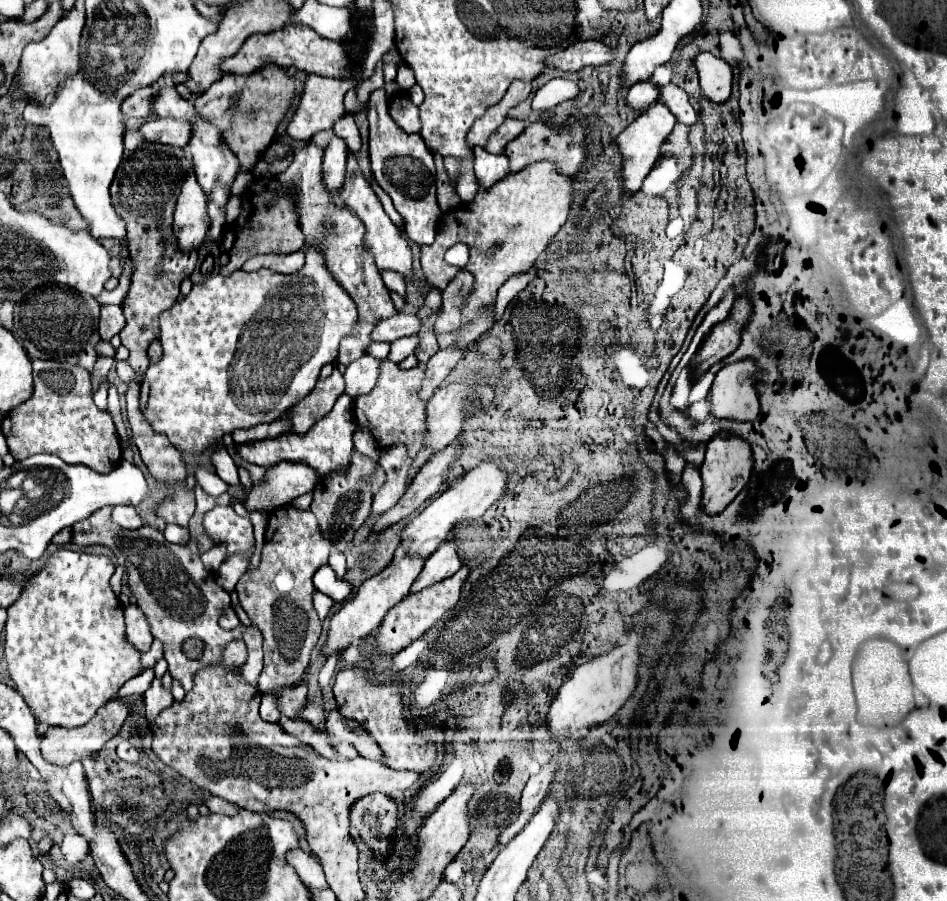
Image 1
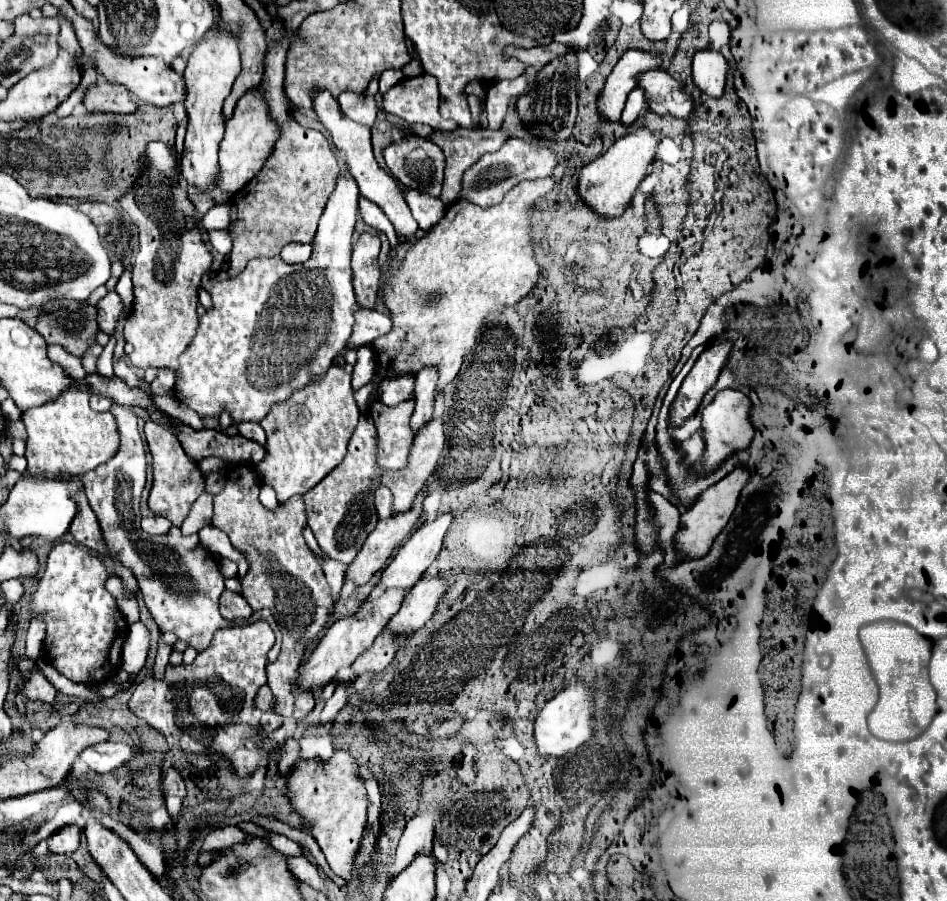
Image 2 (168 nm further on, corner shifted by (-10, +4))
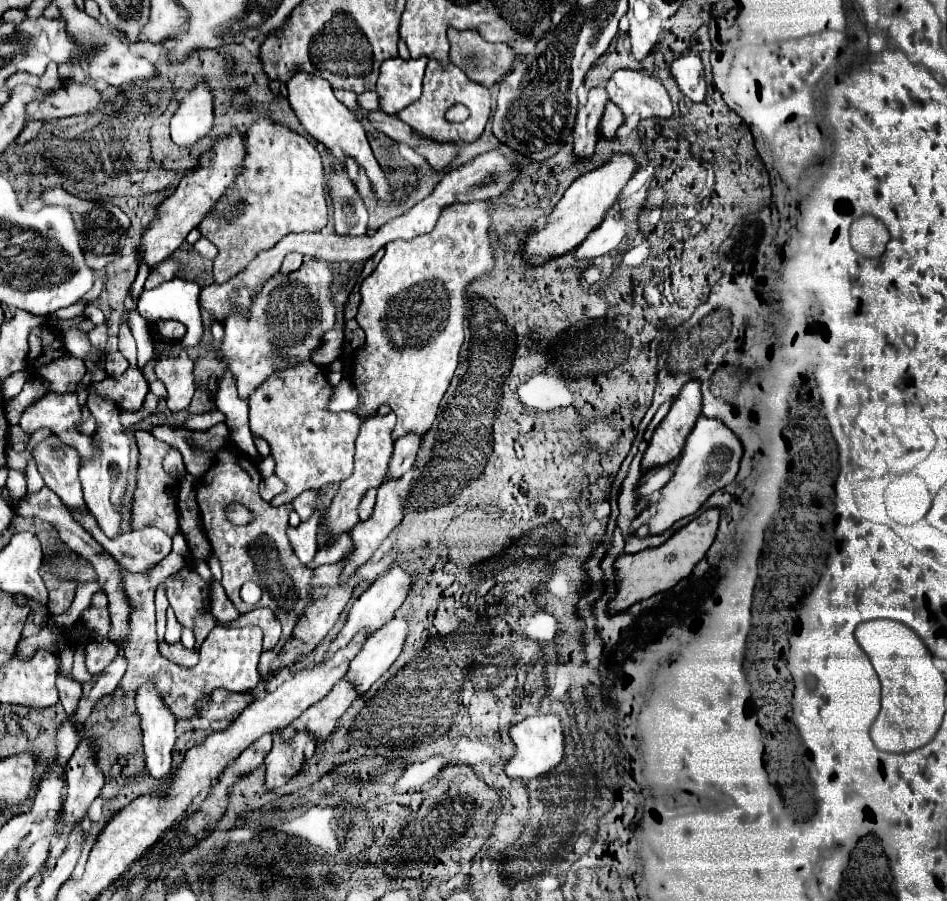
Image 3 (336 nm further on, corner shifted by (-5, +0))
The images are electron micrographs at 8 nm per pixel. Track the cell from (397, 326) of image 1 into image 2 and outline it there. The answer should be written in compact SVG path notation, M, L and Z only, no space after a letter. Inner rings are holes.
M356 308L354 312L354 330L352 336L348 340L348 346L362 346L362 344L370 344L372 340L386 336L386 332L390 332L392 328L392 320L388 314L382 312L370 312L370 310L360 310Z

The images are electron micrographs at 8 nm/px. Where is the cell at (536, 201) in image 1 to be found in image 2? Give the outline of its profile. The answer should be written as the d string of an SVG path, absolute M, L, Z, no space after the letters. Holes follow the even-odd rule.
M554 178L522 180L510 192L506 192L498 206L490 208L470 204L468 200L456 200L446 208L444 218L430 230L430 234L408 248L402 262L392 262L390 270L386 272L382 300L392 312L394 328L390 334L374 340L374 348L378 352L378 376L416 376L418 370L434 364L440 370L440 392L458 376L464 356L476 346L476 332L482 332L488 316L518 304L538 282L540 266L534 254L532 214L538 198L552 192L554 184Z

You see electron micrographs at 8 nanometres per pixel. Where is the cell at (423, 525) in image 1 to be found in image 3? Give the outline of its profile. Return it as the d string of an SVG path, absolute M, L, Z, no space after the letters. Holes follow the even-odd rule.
M399 566L389 568L379 580L375 580L375 582L353 602L353 606L351 606L351 610L349 610L349 614L347 614L345 626L343 626L341 632L335 636L335 640L331 642L331 646L329 646L329 650L325 652L325 658L323 658L323 660L327 660L329 656L333 656L339 648L347 646L359 632L363 632L363 634L373 634L373 632L377 632L379 628L383 628L383 626L393 618L395 610L403 604L407 592L409 592L409 572L407 572L405 568L399 568Z

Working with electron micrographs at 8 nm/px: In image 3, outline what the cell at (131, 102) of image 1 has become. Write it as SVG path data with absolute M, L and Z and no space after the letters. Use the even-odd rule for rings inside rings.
M67 84L57 92L47 94L45 100L27 104L27 120L51 120L75 114L85 114L97 108L101 94L89 84Z

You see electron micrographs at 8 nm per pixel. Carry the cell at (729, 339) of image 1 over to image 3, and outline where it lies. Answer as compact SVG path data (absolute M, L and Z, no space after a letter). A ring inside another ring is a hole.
M691 380L683 386L679 398L673 402L665 420L657 426L653 440L641 460L641 472L665 466L681 456L685 440L701 414L699 382Z

